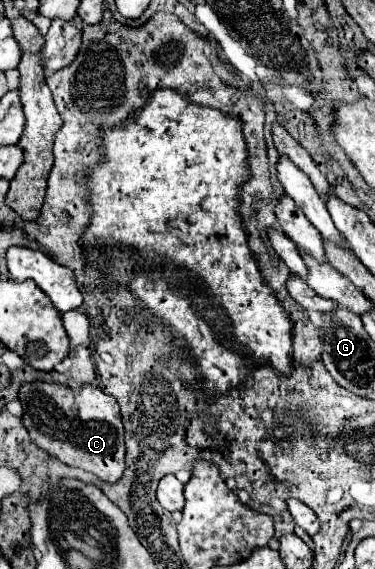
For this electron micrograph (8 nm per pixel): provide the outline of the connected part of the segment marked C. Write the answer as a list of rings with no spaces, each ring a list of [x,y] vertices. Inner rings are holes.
[[[33,382],[19,390],[19,400],[23,404],[23,424],[39,448],[67,466],[93,472],[103,482],[117,482],[121,478],[125,468],[125,442],[115,398],[95,386],[83,386],[81,392],[73,392],[63,384]]]

